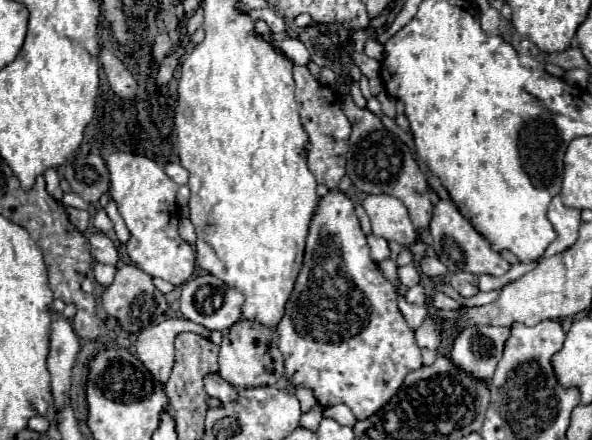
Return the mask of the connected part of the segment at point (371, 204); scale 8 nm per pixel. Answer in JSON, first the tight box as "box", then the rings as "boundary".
{"box":[362,195,416,245],"boundary":[[[368,195],[362,201],[362,207],[372,221],[372,233],[376,237],[398,241],[400,245],[410,245],[416,239],[416,229],[408,217],[408,211],[396,197]]]}

